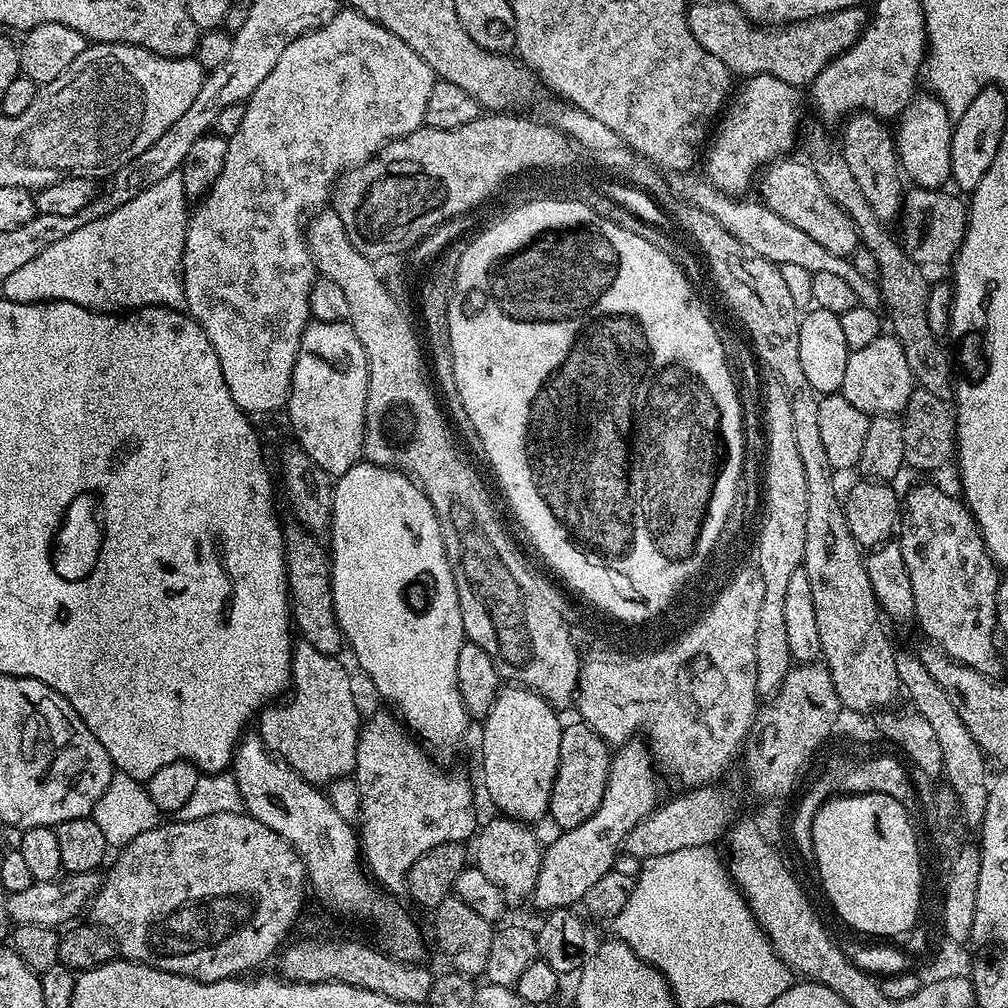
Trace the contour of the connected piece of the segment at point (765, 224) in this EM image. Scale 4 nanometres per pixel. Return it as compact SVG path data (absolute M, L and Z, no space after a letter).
M692 174L685 175L681 179L684 180L680 184L681 198L684 199L684 202L689 202L693 207L702 209L703 212L717 218L720 226L725 227L730 234L734 235L734 238L742 242L756 256L764 257L783 267L804 269L811 274L837 275L838 278L845 279L849 283L850 290L854 291L859 307L876 311L883 307L879 285L859 274L849 257L830 254L802 230L770 211L762 202L756 200L744 202L742 198L726 195L722 190L718 190L714 185L708 183L707 179L699 179L695 180Z

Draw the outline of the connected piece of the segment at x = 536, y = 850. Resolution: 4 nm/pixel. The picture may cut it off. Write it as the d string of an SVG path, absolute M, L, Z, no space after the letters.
M511 818L492 820L475 837L474 866L494 882L504 892L504 899L509 905L527 901L536 890L538 874L542 871L540 844L527 823Z

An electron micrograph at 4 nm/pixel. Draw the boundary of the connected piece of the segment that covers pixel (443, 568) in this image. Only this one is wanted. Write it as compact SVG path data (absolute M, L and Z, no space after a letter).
M367 462L355 464L350 470L346 470L346 474L338 477L332 489L331 536L330 563L332 565L334 610L338 614L340 628L344 631L347 647L349 649L352 647L352 652L356 655L356 660L360 663L361 670L372 679L372 684L376 687L377 694L384 700L392 700L393 705L391 704L391 707L398 713L401 721L429 749L437 748L438 751L444 752L447 748L458 747L460 739L467 734L468 723L470 723L468 711L462 702L462 694L458 690L458 650L462 650L462 646L466 643L466 637L464 634L464 623L462 622L462 610L458 602L458 586L454 582L452 567L442 542L442 530L438 526L438 518L434 514L434 506L430 506L428 495L420 489L419 484L407 472L394 468L383 468L377 464L369 464Z

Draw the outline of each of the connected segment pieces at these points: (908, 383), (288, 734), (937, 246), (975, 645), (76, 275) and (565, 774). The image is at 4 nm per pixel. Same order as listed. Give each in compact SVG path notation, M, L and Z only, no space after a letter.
M882 334L874 338L870 346L862 346L862 350L848 353L846 374L843 375L839 391L848 402L858 406L858 410L869 414L903 413L913 389L912 371L895 336Z
M300 642L292 650L292 682L286 698L272 702L259 713L258 734L269 752L278 754L304 780L327 786L356 770L362 715L356 705L352 676L340 658L322 654Z
M913 187L904 193L902 211L898 217L901 248L910 259L921 266L928 264L951 265L960 253L968 229L968 209L959 195L951 196L948 190Z
M935 482L918 485L908 497L903 497L898 543L902 558L906 558L906 570L910 570L915 623L920 623L921 630L929 636L927 639L952 660L982 673L995 674L1000 668L1000 656L996 653L996 592L1000 588L1002 573L996 569L999 568L997 561L988 552L984 535L968 505L960 496L943 492Z
M178 171L162 178L162 182L154 182L154 186L150 186L150 190L138 194L138 198L130 198L130 202L118 206L110 214L82 226L77 235L62 238L62 242L54 242L54 246L46 246L46 250L42 250L42 254L38 254L38 258L30 258L30 262L26 262L26 266L14 270L14 274L10 274L10 278L6 278L6 282L2 286L3 299L10 302L22 302L23 304L42 304L50 300L65 300L66 302L74 302L83 308L89 308L91 312L106 312L109 314L120 314L125 310L135 310L137 308L183 309L184 243L186 242L189 215L190 197L186 194L183 171Z
M583 722L575 723L565 723L562 727L558 774L554 778L554 786L548 803L548 816L560 830L582 826L582 822L586 822L590 814L600 809L613 758L610 745L590 725Z

